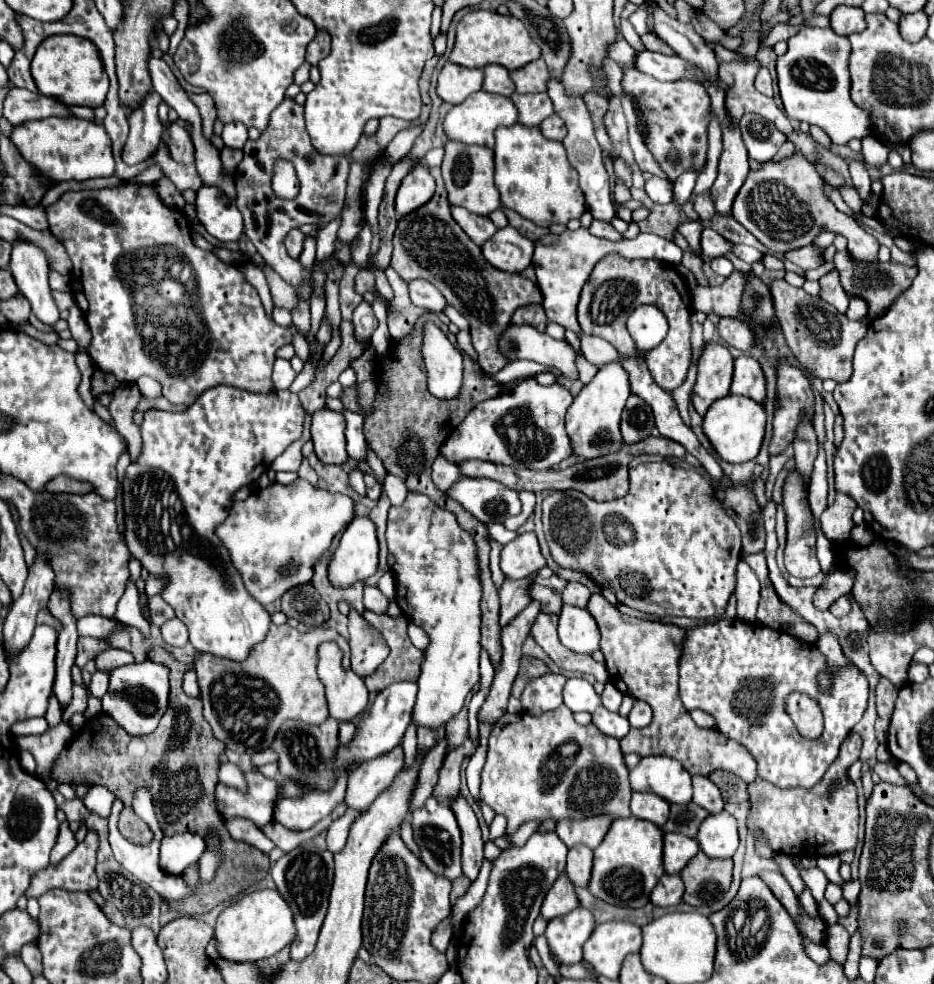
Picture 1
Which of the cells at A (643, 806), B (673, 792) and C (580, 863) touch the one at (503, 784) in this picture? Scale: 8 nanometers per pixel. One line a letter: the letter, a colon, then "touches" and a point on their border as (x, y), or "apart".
A: touches (629, 804)
B: touches (629, 781)
C: apart

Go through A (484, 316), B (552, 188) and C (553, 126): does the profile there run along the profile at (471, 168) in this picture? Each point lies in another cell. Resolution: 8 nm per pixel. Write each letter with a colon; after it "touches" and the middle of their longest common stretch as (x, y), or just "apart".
A: touches (446, 193)
B: touches (493, 179)
C: apart

